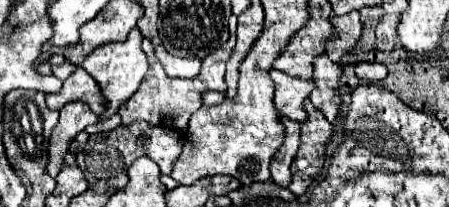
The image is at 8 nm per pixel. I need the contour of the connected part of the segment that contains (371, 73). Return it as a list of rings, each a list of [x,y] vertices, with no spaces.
[[[360,61],[356,63],[356,75],[362,83],[378,83],[388,75],[388,69],[376,61]]]

